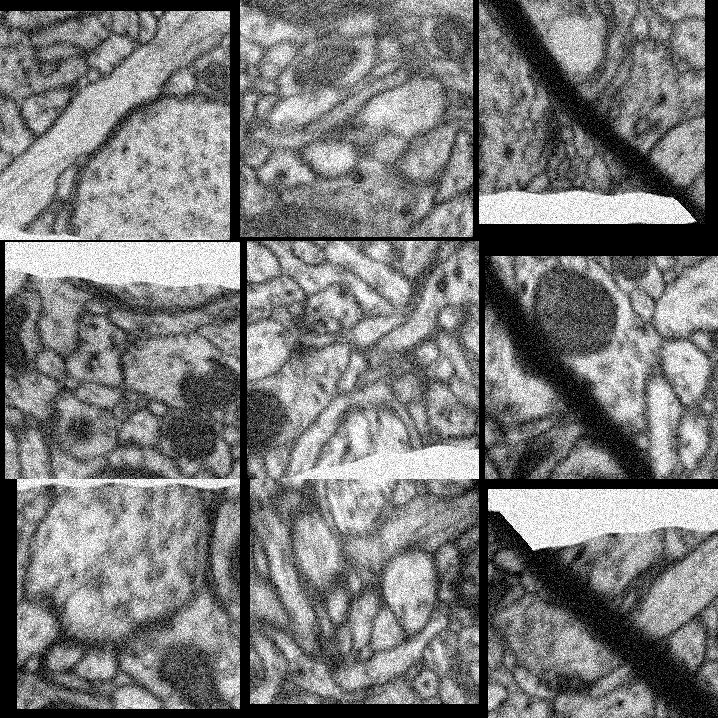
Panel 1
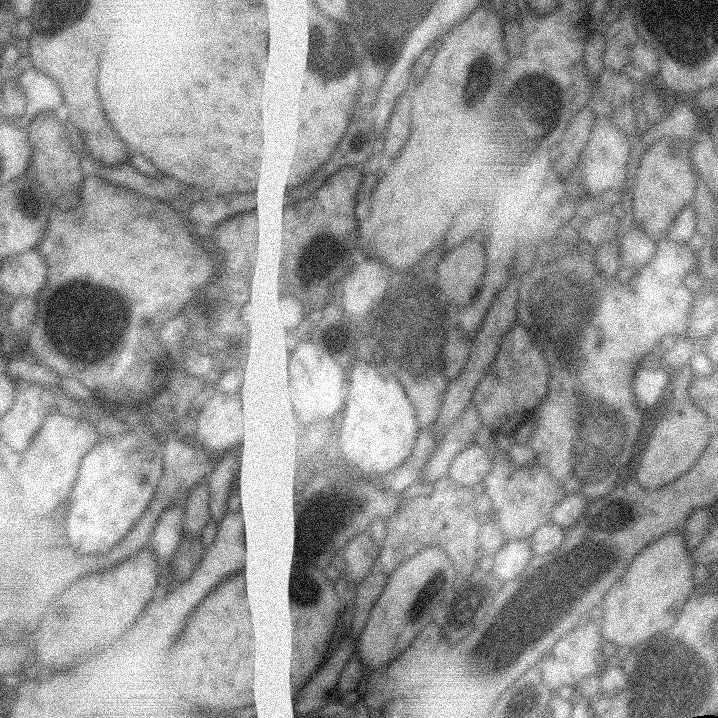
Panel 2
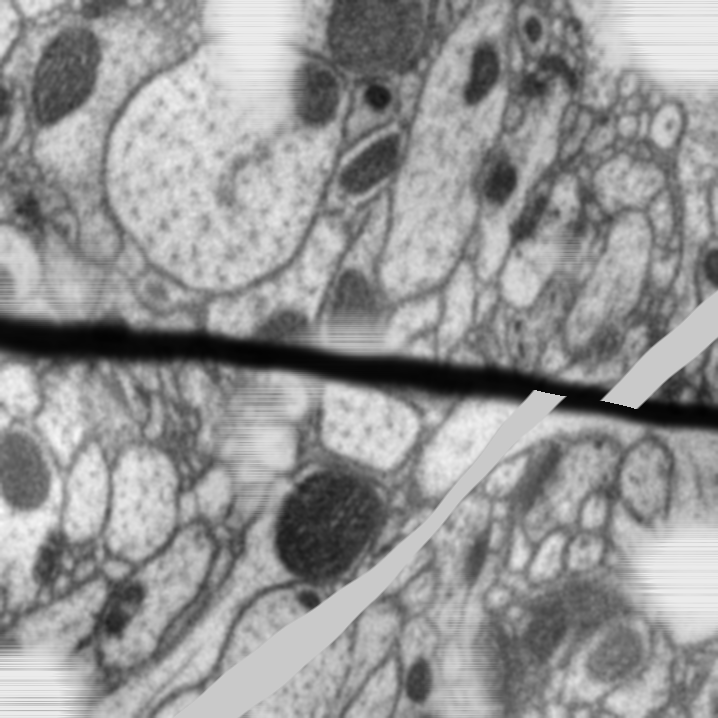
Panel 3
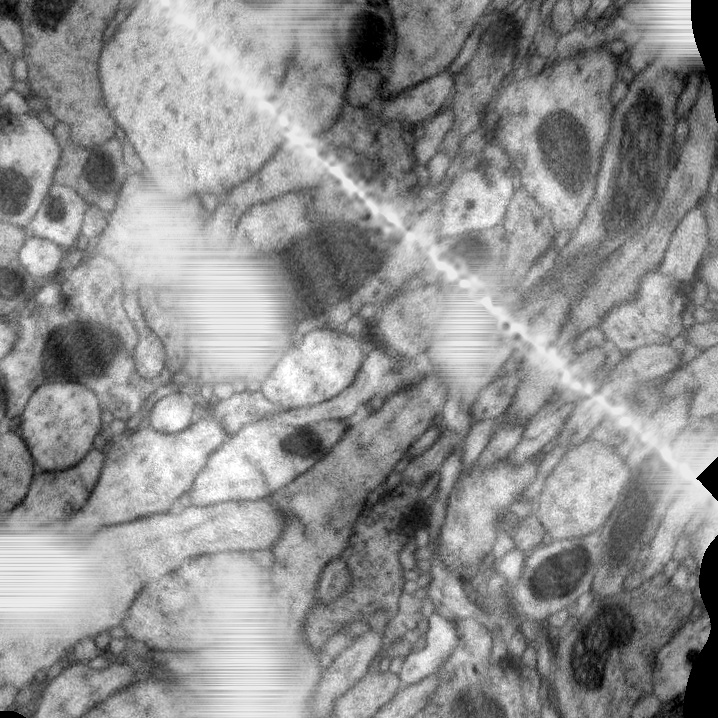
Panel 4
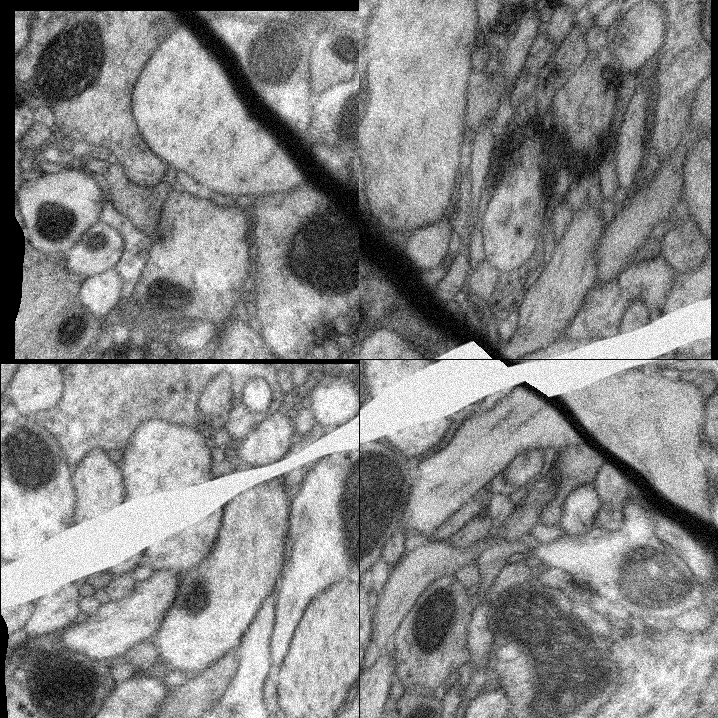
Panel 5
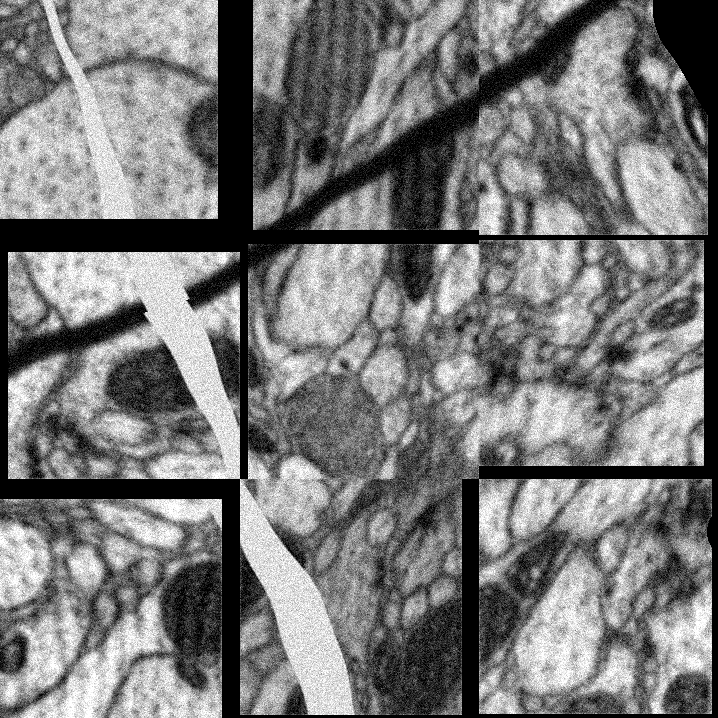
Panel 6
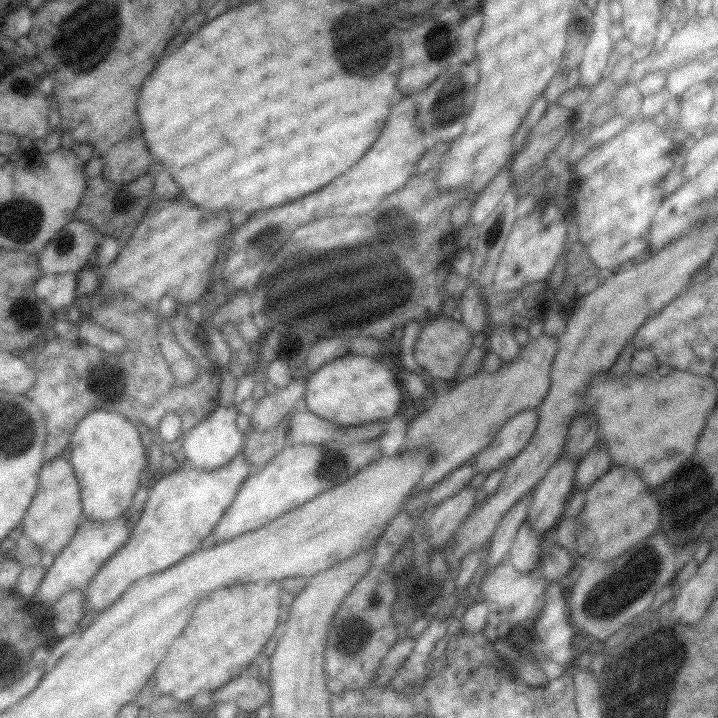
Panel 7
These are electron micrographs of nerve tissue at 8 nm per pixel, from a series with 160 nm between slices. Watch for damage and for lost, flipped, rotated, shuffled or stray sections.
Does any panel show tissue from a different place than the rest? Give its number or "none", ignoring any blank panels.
1

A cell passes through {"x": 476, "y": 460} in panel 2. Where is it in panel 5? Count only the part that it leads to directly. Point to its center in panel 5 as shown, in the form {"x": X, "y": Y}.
{"x": 521, "y": 470}

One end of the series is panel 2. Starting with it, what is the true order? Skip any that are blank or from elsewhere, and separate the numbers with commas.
2, 6, 3, 5, 7, 4

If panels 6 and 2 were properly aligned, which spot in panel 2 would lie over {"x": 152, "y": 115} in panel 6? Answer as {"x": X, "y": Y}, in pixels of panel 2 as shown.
{"x": 253, "y": 26}

